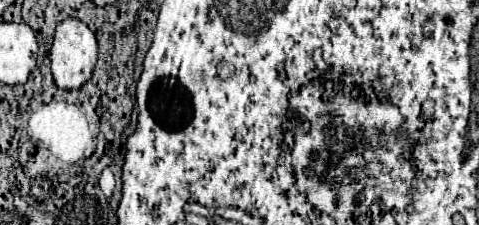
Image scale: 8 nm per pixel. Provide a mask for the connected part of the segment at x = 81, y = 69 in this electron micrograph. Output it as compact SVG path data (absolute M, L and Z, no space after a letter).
M65 19L55 29L55 39L51 47L51 71L57 87L61 89L79 89L91 79L91 73L97 63L97 39L93 31L79 19Z

